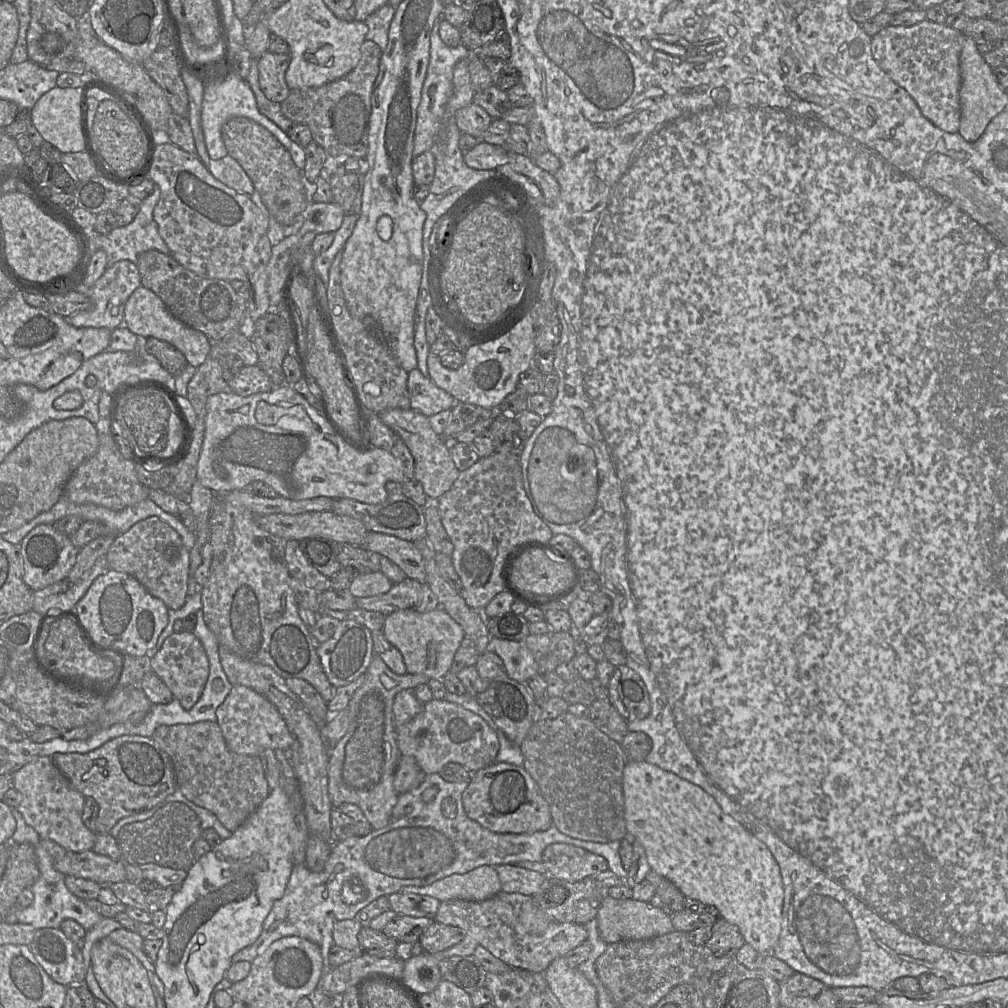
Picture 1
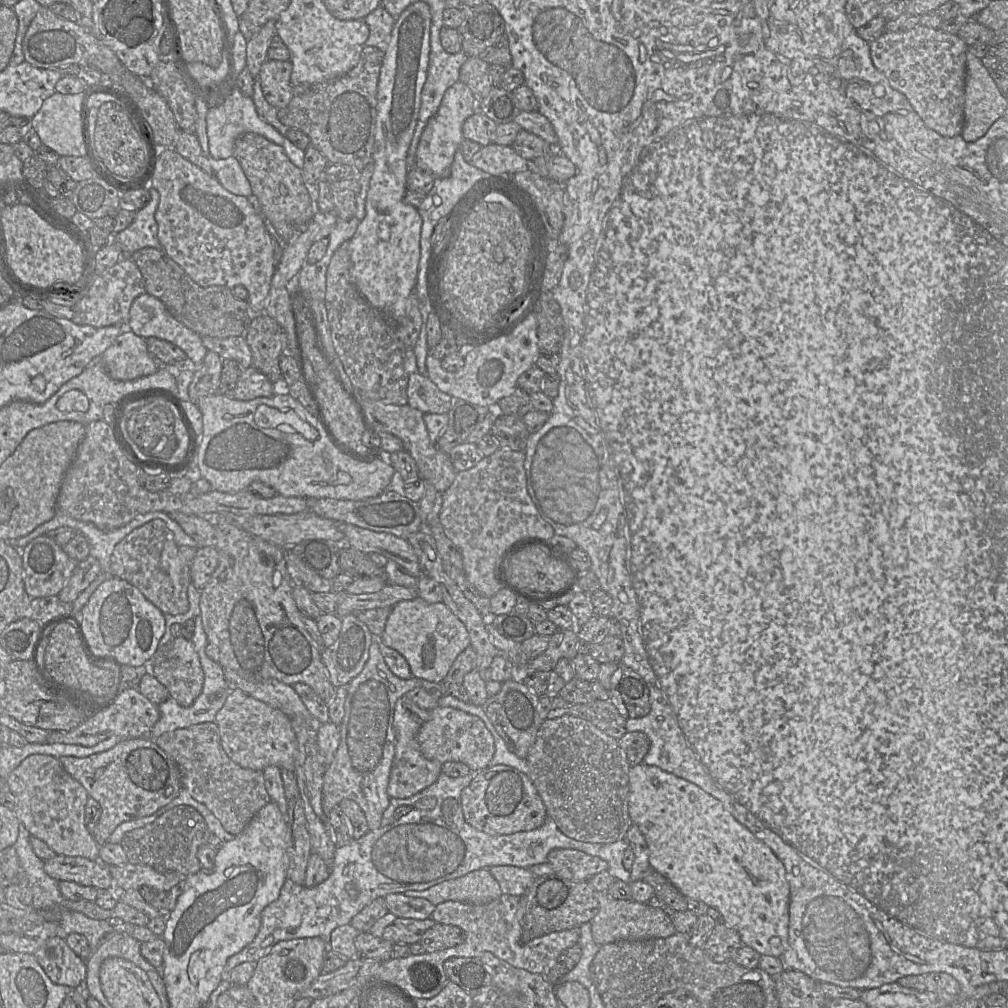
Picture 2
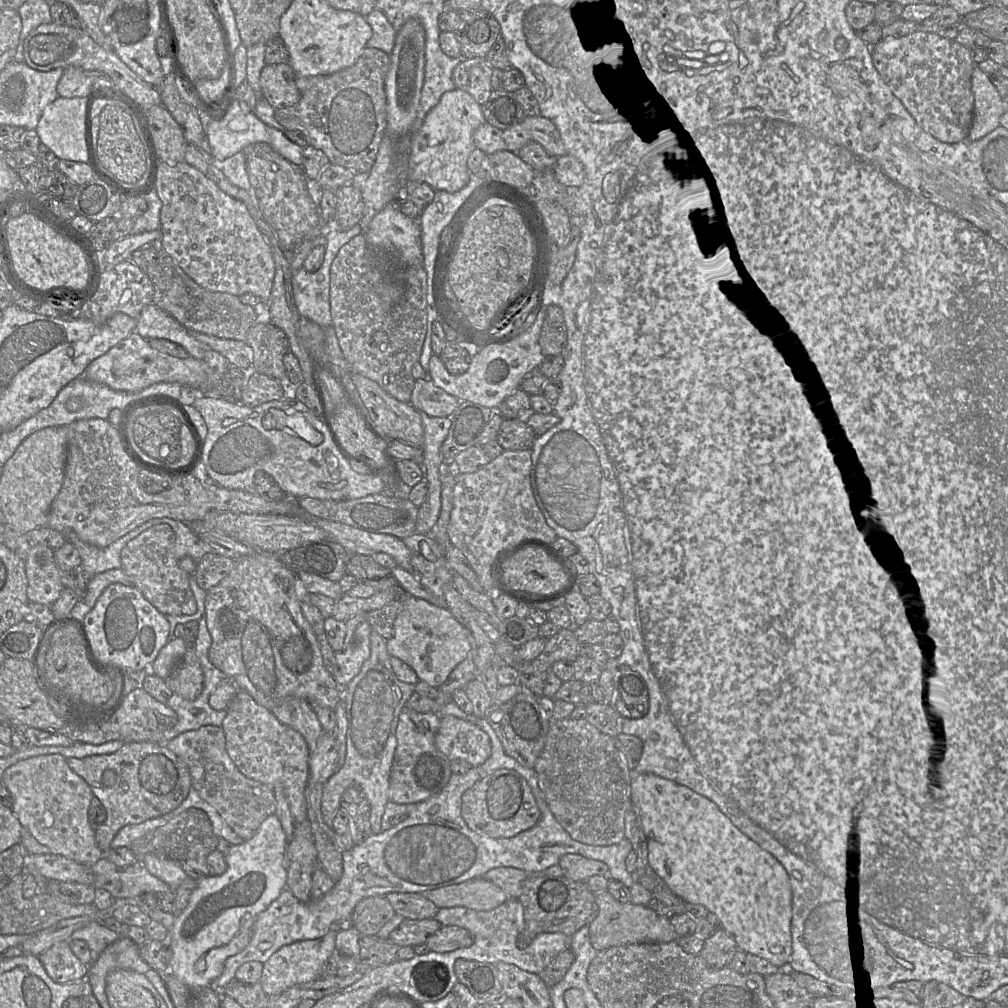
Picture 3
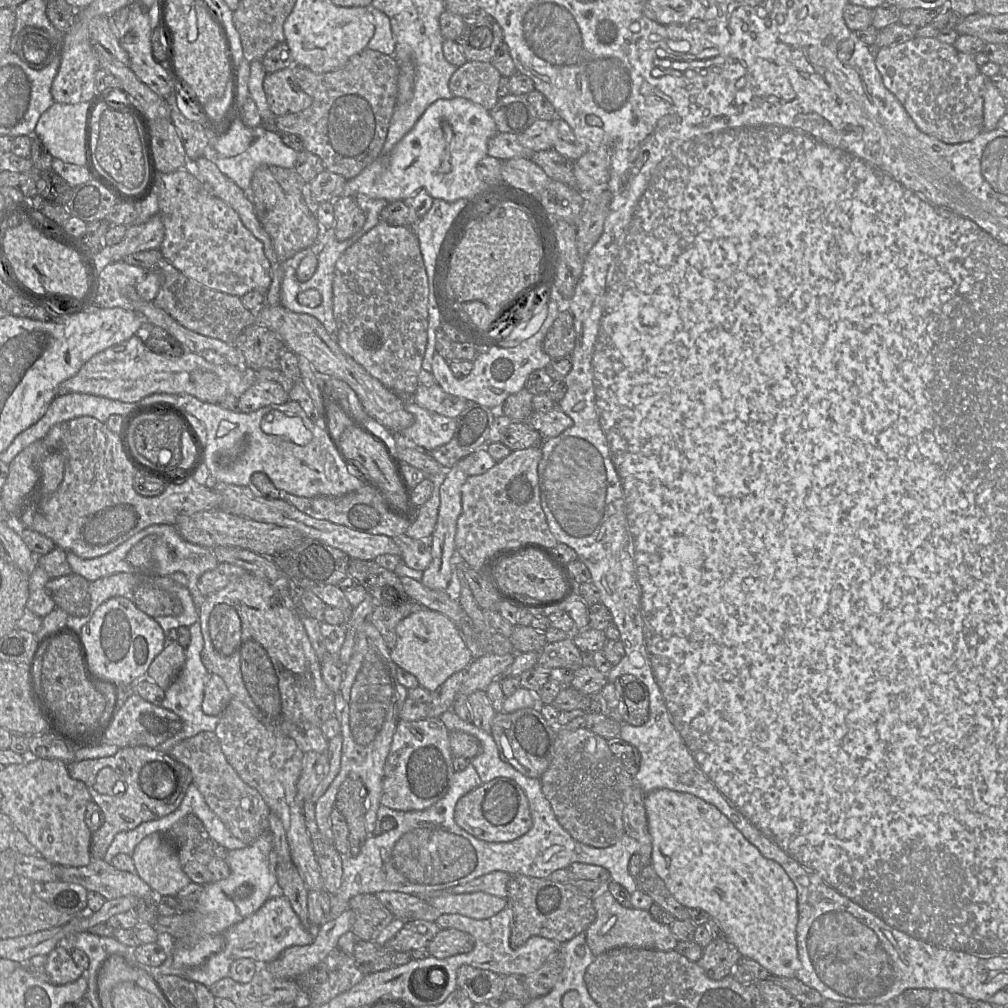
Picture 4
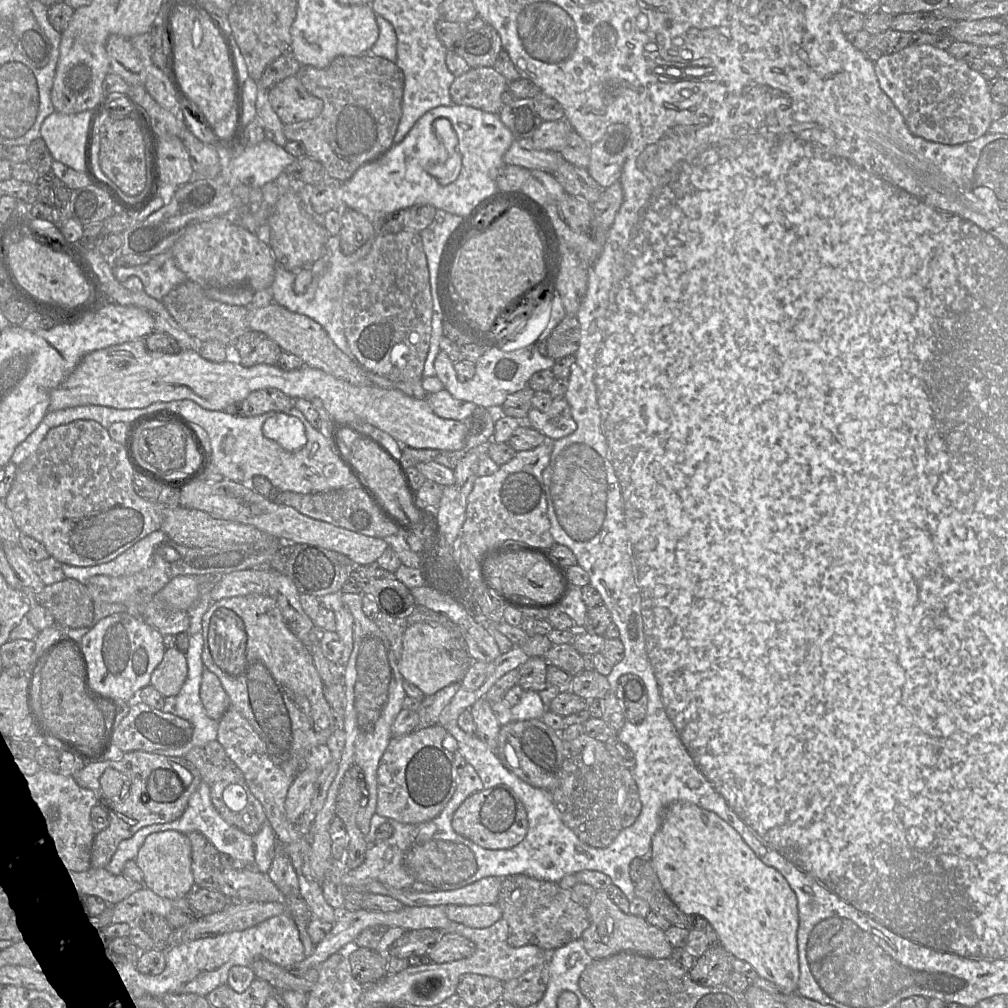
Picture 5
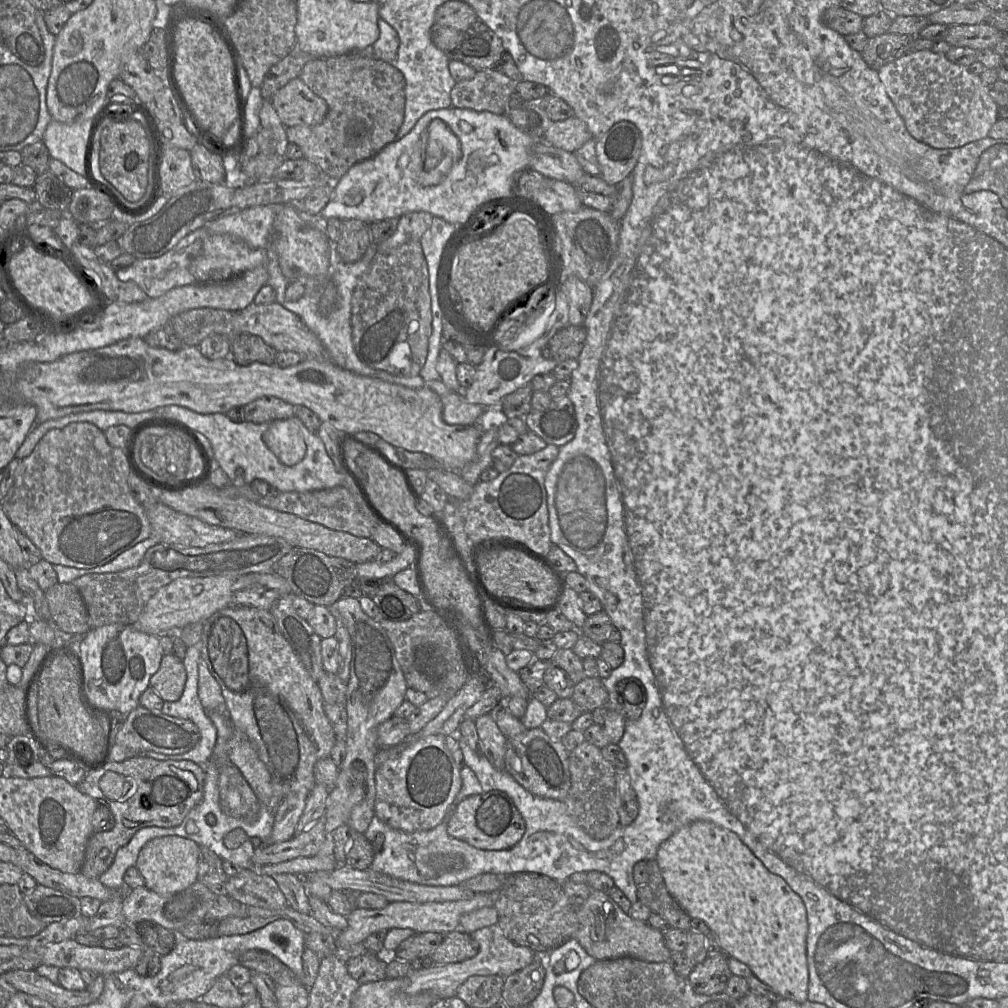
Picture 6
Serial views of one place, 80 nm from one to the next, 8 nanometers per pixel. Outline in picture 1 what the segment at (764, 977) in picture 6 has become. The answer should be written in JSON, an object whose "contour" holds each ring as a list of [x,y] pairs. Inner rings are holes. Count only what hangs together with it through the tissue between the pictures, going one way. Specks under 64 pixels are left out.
{"contour":[[[628,761],[623,770],[622,787],[627,832],[636,838],[645,849],[651,870],[673,883],[684,897],[692,898],[705,905],[716,907],[721,918],[738,927],[745,943],[751,945],[755,950],[764,955],[771,954],[781,933],[784,888],[779,865],[768,848],[744,826],[735,821],[731,816],[725,814],[717,802],[699,786],[657,765],[646,761]]]}

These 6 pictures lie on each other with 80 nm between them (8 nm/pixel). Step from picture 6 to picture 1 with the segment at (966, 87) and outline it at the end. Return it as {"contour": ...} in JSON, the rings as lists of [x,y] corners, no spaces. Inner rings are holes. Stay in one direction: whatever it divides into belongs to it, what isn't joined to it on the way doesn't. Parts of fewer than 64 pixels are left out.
{"contour":[[[925,19],[912,26],[888,25],[871,38],[873,58],[896,84],[908,92],[922,115],[939,129],[948,133],[957,133],[961,117],[959,88],[961,83],[960,54],[965,40],[963,33],[944,23],[935,23]]]}

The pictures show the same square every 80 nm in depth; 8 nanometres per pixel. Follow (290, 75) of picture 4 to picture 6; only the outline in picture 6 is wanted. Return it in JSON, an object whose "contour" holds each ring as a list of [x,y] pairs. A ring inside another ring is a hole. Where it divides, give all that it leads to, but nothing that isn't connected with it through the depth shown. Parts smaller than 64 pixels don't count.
{"contour":[[[300,77],[279,89],[271,98],[271,104],[285,127],[318,125],[328,112],[326,101],[316,95]]]}

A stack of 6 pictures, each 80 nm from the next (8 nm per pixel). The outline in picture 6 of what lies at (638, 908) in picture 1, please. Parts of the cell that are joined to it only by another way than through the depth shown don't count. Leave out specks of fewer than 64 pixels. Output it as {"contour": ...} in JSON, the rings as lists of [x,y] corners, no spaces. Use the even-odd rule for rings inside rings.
{"contour":[[[592,891],[588,899],[577,907],[577,918],[573,938],[596,960],[633,957],[647,962],[668,962],[671,956],[663,932],[623,912],[604,892]]]}

